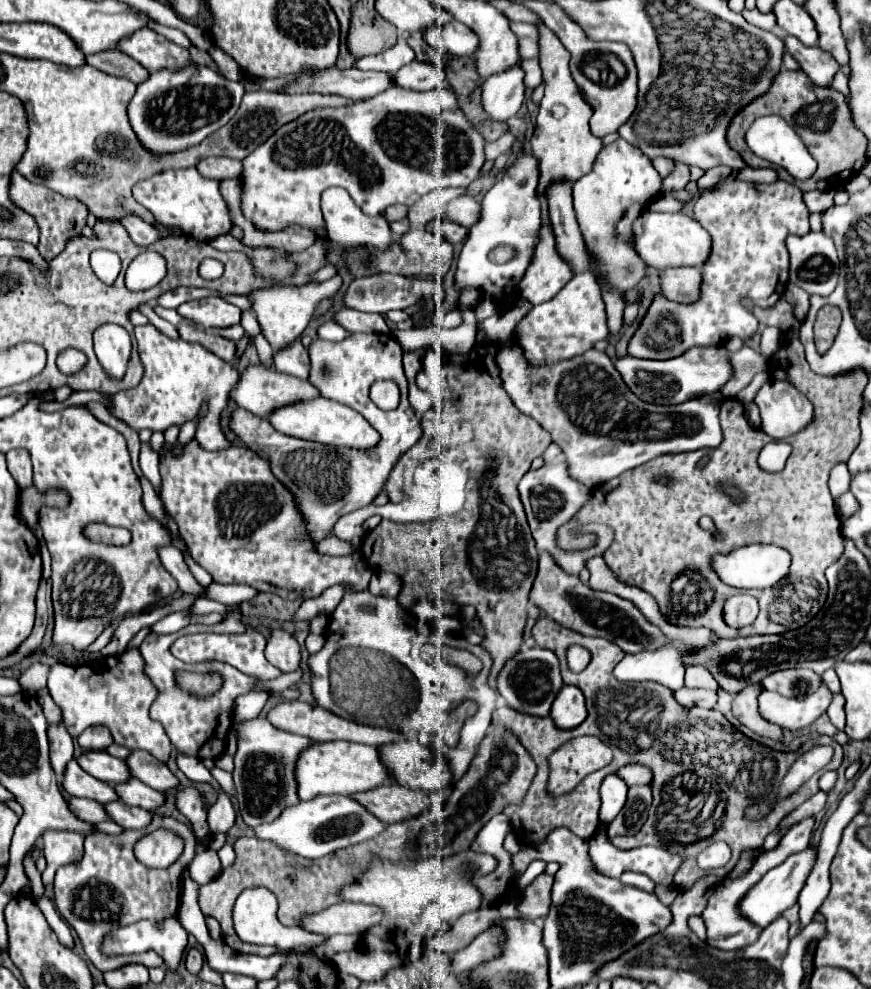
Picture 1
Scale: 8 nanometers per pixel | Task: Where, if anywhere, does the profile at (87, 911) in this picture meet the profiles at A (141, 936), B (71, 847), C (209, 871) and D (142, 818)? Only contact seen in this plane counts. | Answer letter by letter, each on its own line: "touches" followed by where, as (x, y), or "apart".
A: touches (135, 954)
B: touches (71, 863)
C: touches (192, 860)
D: touches (140, 828)

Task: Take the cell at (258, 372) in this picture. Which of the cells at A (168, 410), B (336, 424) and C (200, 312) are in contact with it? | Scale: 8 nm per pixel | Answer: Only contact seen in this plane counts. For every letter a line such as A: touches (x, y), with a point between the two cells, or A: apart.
A: touches (233, 387)
B: touches (291, 402)
C: apart

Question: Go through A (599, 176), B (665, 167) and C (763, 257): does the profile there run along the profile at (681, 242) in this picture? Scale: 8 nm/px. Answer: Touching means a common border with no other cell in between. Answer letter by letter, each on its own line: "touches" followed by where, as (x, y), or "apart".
A: touches (632, 241)
B: apart
C: touches (709, 236)

